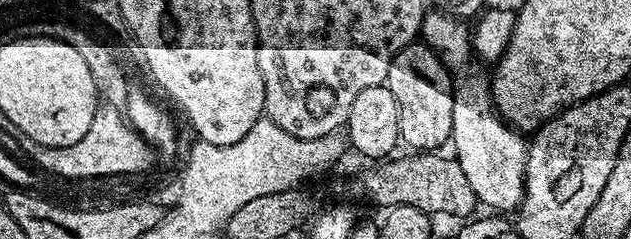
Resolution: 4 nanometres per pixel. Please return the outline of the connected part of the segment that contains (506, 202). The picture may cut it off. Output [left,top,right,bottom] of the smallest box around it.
[451,77,529,215]

